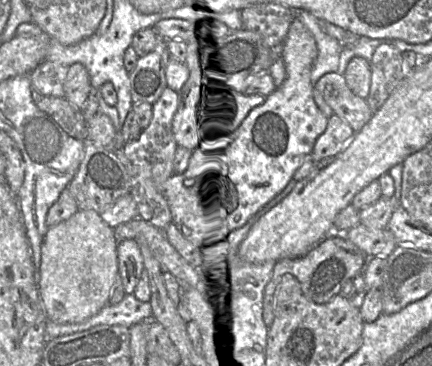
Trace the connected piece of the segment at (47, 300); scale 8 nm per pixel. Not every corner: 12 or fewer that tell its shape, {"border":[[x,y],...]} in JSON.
{"border":[[78,209],[49,227],[40,299],[81,323],[109,303],[114,229]]}

